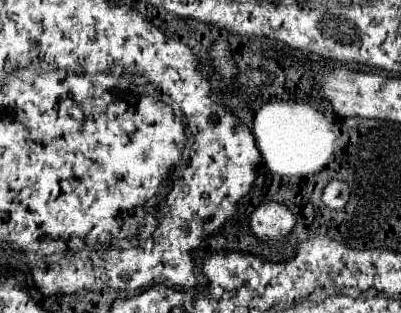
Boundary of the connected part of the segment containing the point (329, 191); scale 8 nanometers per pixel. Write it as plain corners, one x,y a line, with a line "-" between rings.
331,181
325,191
323,191
323,203
329,207
329,209
343,209
349,201
349,187
347,183
343,181

